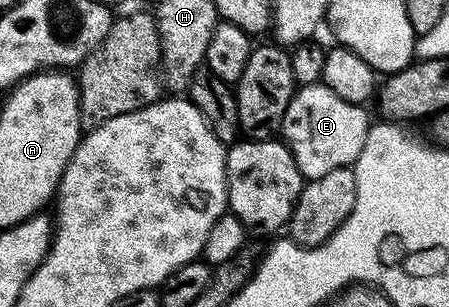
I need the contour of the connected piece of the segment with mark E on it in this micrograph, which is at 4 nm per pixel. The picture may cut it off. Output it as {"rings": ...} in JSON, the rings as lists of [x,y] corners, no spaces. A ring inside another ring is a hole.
{"rings":[[[323,82],[305,88],[297,87],[290,98],[290,106],[286,106],[280,132],[305,181],[322,178],[322,174],[330,174],[330,170],[355,165],[362,154],[362,146],[366,146],[370,127],[370,119],[364,111],[361,105],[342,102],[342,98],[338,98],[338,94],[334,94],[334,90],[327,88]]]}

